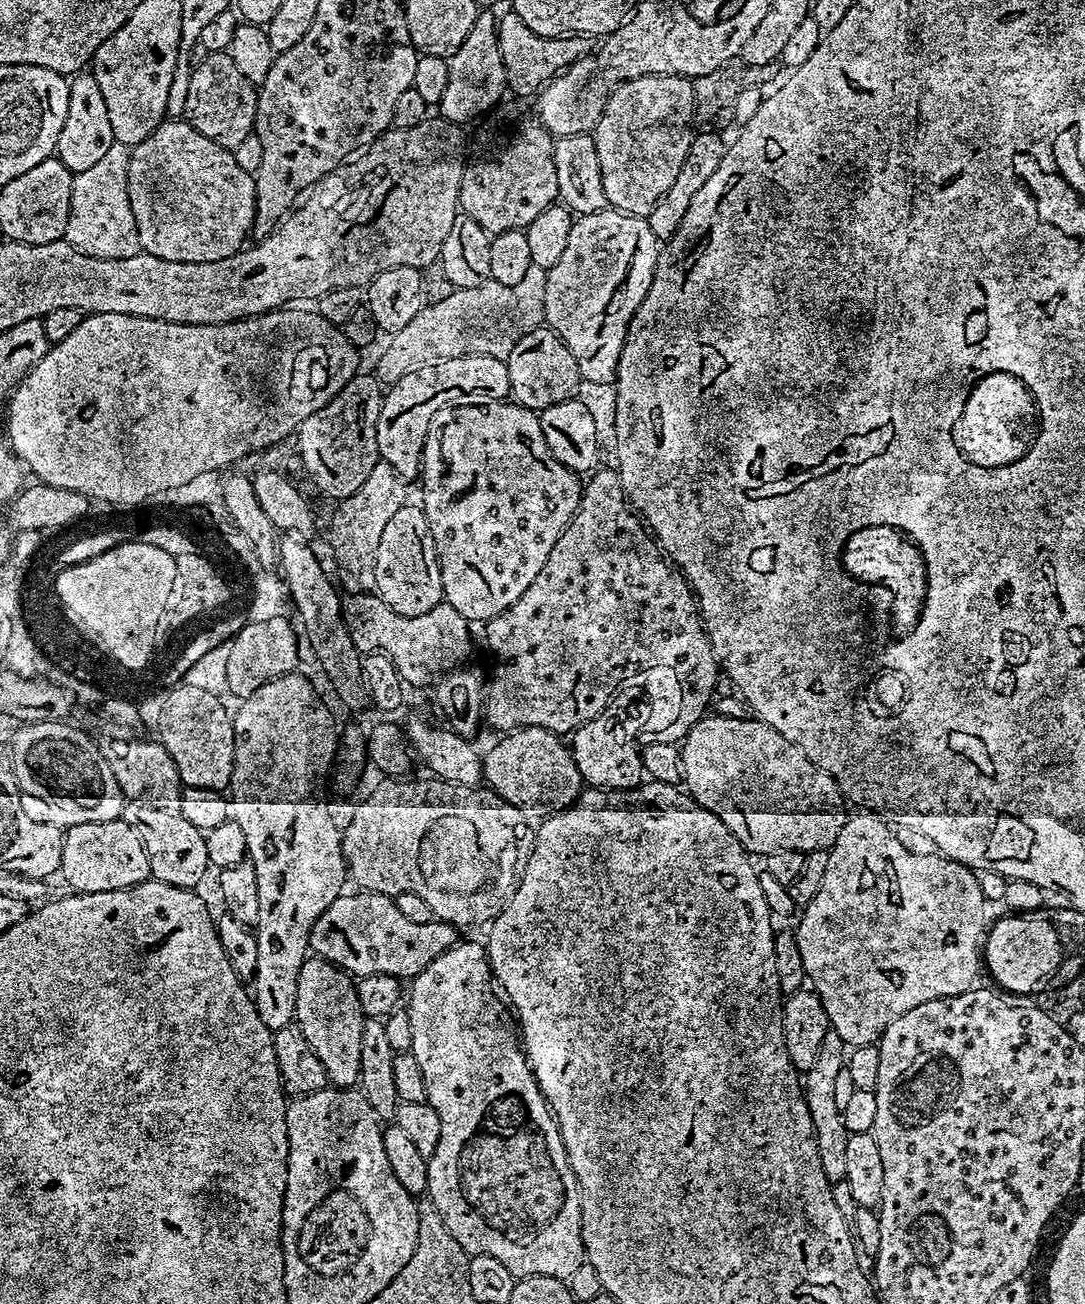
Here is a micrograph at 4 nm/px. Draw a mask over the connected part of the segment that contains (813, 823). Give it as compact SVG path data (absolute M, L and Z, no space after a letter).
M710 714L705 720L697 721L683 737L680 753L684 762L686 788L692 799L697 800L706 810L710 810L710 814L714 814L728 827L730 834L734 834L734 838L738 838L741 846L749 854L755 854L757 857L760 855L760 858L766 858L771 852L781 852L782 850L798 850L807 854L831 849L838 836L842 834L846 819L844 793L836 785L834 777L826 774L826 770L822 770L814 762L810 762L810 758L806 758L806 754L802 754L802 750L798 746L794 746L794 742L790 742L790 738L782 738L782 734L778 734L778 730L774 730L774 726L770 726L761 720L750 720L735 714L720 715Z

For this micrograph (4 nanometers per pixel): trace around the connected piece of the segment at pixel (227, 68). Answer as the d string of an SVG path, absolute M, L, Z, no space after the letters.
M205 51L203 55L191 61L192 69L184 84L184 109L179 119L212 144L240 152L257 131L258 98L250 90L233 53Z

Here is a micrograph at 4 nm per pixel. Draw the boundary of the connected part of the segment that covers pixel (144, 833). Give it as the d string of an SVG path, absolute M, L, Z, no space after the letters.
M132 802L127 805L122 819L134 830L138 830L138 838L142 838L142 846L146 846L146 854L150 858L151 879L166 882L175 888L199 889L204 875L210 872L208 855L206 854L206 835L200 832L186 818L182 818L179 810L171 808L152 808L149 804Z

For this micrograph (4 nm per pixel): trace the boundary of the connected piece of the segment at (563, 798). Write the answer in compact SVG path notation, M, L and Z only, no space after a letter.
M521 727L505 735L501 744L496 744L487 753L483 753L484 780L487 787L498 792L500 797L523 812L536 818L547 818L555 813L571 808L582 795L582 781L580 771L574 762L569 745L558 738L557 733L547 732L545 728Z

